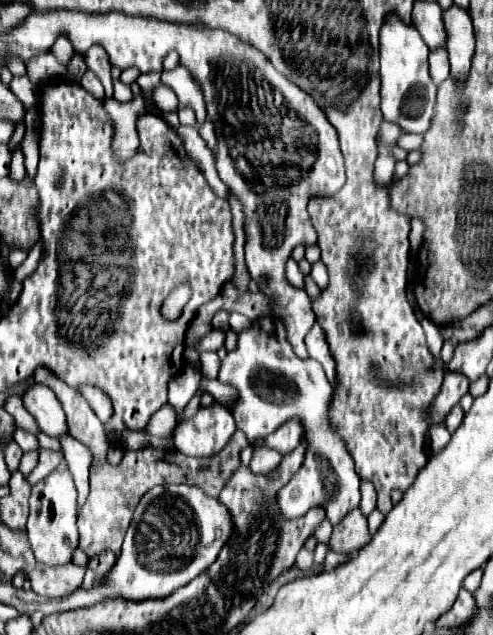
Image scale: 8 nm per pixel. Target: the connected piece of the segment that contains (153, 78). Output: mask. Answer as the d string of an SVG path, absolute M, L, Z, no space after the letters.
M143 73L139 79L137 79L137 83L139 83L139 87L143 89L143 97L147 104L147 111L151 113L155 113L160 115L162 112L153 105L153 101L151 101L151 89L155 87L155 85L159 85L159 77L161 77L161 73Z

